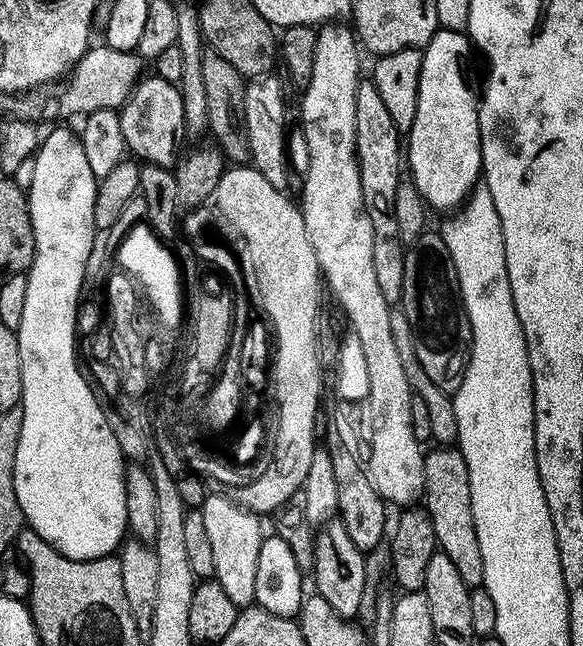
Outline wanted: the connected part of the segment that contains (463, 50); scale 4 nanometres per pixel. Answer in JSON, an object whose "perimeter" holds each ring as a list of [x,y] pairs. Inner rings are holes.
{"perimeter":[[[440,28],[430,38],[430,42],[425,44],[422,49],[424,57],[422,58],[422,74],[420,75],[420,89],[418,90],[418,114],[414,118],[412,131],[407,133],[406,136],[406,168],[407,171],[408,168],[412,171],[409,172],[410,178],[416,183],[416,188],[422,194],[424,203],[432,210],[452,207],[452,209],[455,209],[457,206],[463,205],[464,201],[468,199],[472,189],[477,187],[478,181],[482,176],[484,163],[482,162],[482,150],[480,149],[480,106],[477,93],[476,96],[472,93],[472,88],[468,85],[467,78],[464,77],[464,59],[468,56],[468,48],[470,49],[470,40],[465,33]]]}

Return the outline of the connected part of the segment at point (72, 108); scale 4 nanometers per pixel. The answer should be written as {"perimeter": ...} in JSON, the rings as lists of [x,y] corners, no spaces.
{"perimeter":[[[107,46],[89,47],[84,57],[68,73],[63,81],[64,86],[53,96],[45,98],[40,112],[46,119],[52,120],[55,116],[83,118],[94,110],[106,110],[107,108],[119,110],[123,108],[132,91],[140,83],[142,73],[145,71],[144,67],[146,67],[145,61],[136,52],[114,50]]]}

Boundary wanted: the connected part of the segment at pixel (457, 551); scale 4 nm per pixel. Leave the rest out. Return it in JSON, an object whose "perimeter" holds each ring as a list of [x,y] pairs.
{"perimeter":[[[436,446],[436,447],[433,447],[433,449],[434,449],[433,452],[431,453],[429,451],[427,453],[427,455],[425,455],[425,458],[424,458],[424,495],[422,497],[422,504],[423,504],[423,507],[427,511],[430,522],[433,524],[434,534],[436,535],[436,542],[437,542],[439,551],[444,552],[446,554],[446,558],[450,558],[450,562],[454,562],[454,567],[456,567],[458,569],[458,574],[461,576],[462,582],[466,582],[468,584],[469,588],[471,588],[471,589],[479,588],[479,587],[481,587],[481,585],[483,585],[483,582],[484,582],[484,563],[482,562],[482,546],[478,546],[478,530],[474,526],[474,510],[472,509],[472,503],[470,502],[470,470],[466,466],[466,458],[461,454],[459,447],[456,447],[456,446]]]}

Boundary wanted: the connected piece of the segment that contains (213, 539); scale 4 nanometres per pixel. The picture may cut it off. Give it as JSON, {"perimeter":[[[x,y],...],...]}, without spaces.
{"perimeter":[[[209,495],[199,511],[202,514],[202,522],[206,522],[210,546],[214,549],[216,583],[222,586],[222,590],[226,590],[226,598],[230,598],[230,602],[238,606],[248,606],[256,599],[258,550],[265,533],[260,532],[261,517],[243,508],[231,495],[228,496]]]}

